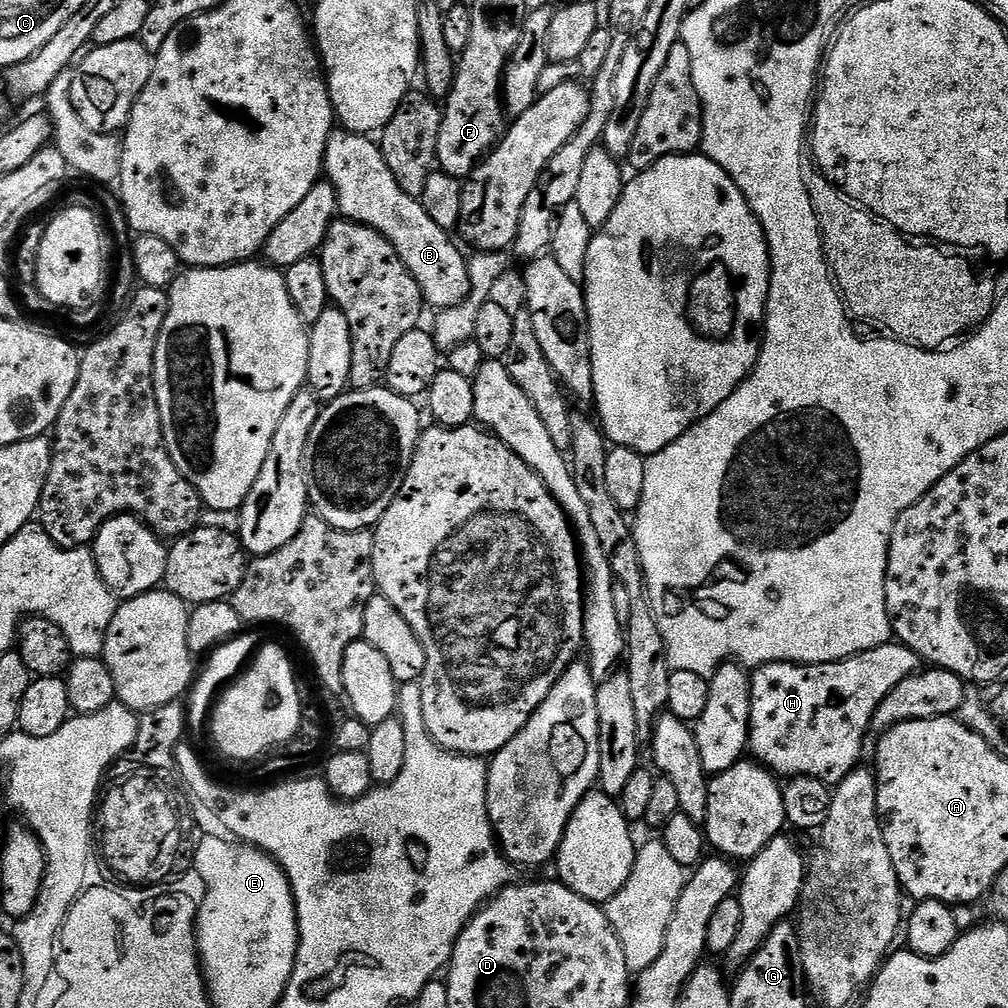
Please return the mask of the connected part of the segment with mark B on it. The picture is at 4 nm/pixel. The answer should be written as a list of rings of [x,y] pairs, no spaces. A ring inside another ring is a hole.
[[[333,131],[328,139],[326,154],[324,155],[324,172],[327,183],[334,186],[336,191],[336,207],[339,215],[345,220],[352,220],[355,224],[361,224],[367,228],[378,230],[398,250],[398,258],[410,270],[414,282],[418,282],[420,292],[424,296],[425,305],[429,309],[441,310],[452,306],[458,306],[471,294],[471,280],[468,273],[469,261],[460,253],[461,245],[455,239],[451,240],[450,232],[438,226],[430,215],[426,214],[421,201],[415,196],[406,194],[402,186],[394,179],[394,173],[390,166],[386,166],[386,158],[382,158],[379,143],[375,139],[359,132]]]

